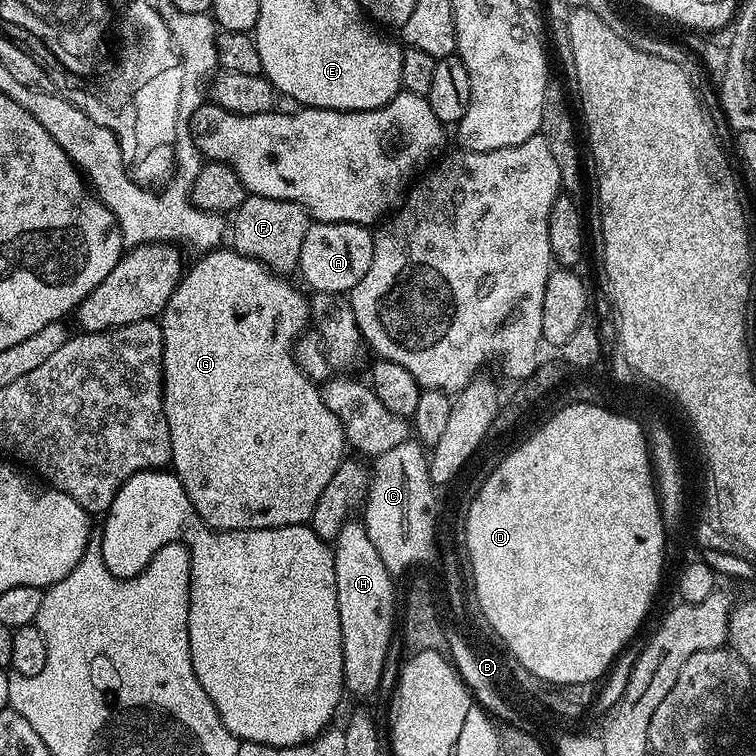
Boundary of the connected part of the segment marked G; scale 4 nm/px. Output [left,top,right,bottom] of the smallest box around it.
[158,246,346,532]

